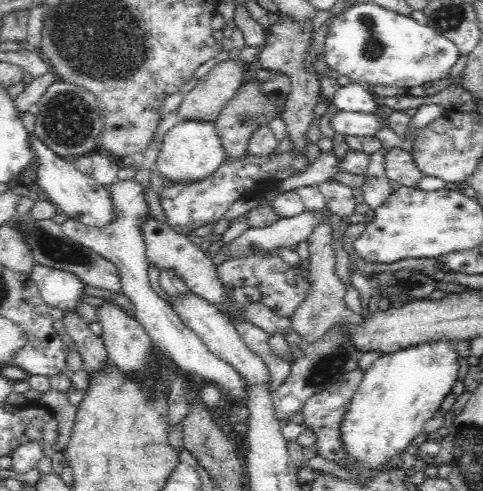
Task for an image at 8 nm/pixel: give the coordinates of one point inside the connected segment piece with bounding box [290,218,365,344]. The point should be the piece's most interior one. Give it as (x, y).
(324, 307)

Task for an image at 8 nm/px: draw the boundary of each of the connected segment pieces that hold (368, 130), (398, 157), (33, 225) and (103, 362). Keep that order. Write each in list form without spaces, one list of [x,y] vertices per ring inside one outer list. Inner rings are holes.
[[[336,110],[330,116],[330,126],[340,136],[374,137],[382,128],[382,118],[371,114]]]
[[[401,148],[388,150],[385,159],[385,172],[390,181],[396,181],[404,187],[414,189],[423,176],[416,167],[412,154]]]
[[[23,215],[16,217],[14,229],[30,249],[35,264],[54,268],[54,270],[70,272],[78,276],[86,285],[122,295],[122,285],[120,285],[120,277],[118,277],[116,267],[105,258],[102,258],[96,251],[68,238],[66,233],[62,231],[62,225],[56,224],[54,220],[37,220],[30,215]]]
[[[66,311],[62,320],[65,330],[74,342],[74,348],[81,355],[81,369],[85,370],[90,378],[102,374],[111,361],[101,335],[94,335],[76,311]]]

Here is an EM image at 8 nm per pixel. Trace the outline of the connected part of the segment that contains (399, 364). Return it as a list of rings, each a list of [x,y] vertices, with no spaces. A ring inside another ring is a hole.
[[[442,337],[382,355],[363,374],[341,425],[342,441],[350,455],[377,467],[423,437],[426,423],[438,413],[440,404],[458,380],[456,341]]]

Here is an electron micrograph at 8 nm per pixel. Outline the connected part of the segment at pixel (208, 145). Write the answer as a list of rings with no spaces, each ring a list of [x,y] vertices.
[[[214,121],[176,123],[159,144],[160,153],[156,160],[156,172],[160,183],[168,187],[192,187],[216,173],[225,162],[224,147],[216,135]]]

